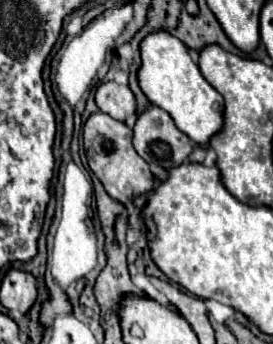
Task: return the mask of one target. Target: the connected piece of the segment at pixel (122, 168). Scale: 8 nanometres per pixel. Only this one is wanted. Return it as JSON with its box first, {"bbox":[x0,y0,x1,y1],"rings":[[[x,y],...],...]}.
{"bbox":[84,112,154,204],"rings":[[[104,112],[90,114],[90,118],[84,124],[84,148],[86,148],[90,170],[104,184],[106,192],[114,200],[124,204],[154,188],[154,174],[132,148],[132,130],[126,124],[110,118]]]}

